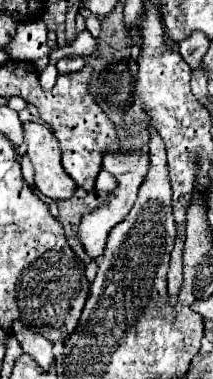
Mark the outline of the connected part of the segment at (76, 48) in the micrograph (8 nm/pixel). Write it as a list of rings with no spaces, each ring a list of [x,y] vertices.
[[[84,30],[84,32],[78,34],[78,38],[72,44],[68,44],[64,48],[52,50],[50,52],[50,62],[56,62],[62,56],[72,56],[72,54],[96,54],[96,48],[94,46],[96,46],[96,40],[90,36],[90,32]]]

